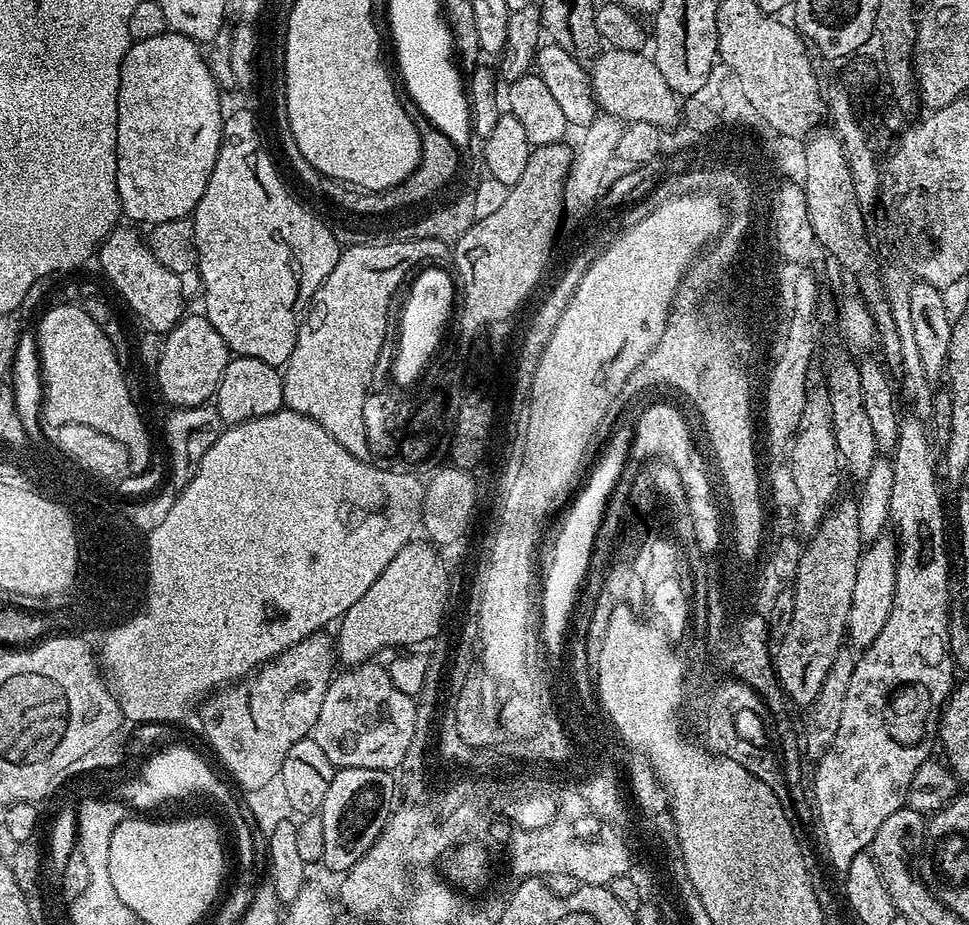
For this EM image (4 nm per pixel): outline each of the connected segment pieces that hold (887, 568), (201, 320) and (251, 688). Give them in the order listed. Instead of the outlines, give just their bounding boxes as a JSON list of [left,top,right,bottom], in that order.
[[847,534,898,650],[154,314,229,408],[202,631,336,791]]

